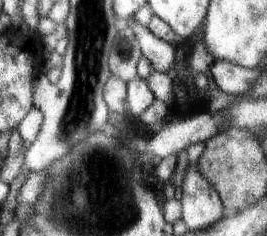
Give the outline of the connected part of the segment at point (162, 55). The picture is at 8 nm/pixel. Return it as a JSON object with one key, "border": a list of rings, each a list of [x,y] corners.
{"border":[[[134,18],[121,25],[130,27],[135,32],[142,54],[152,63],[154,71],[165,73],[166,70],[170,70],[174,66],[176,54],[171,44],[156,38],[149,28],[137,24]]]}

